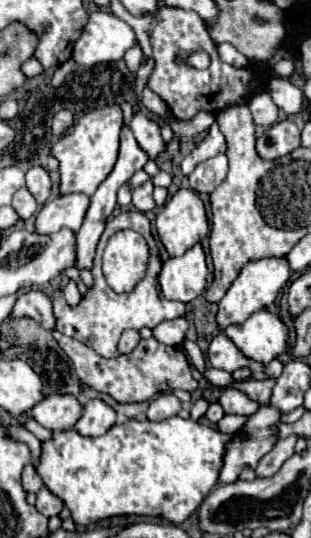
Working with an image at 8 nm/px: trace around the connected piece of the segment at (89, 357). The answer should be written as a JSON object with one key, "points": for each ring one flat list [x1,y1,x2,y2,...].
{"points":[[56,328,52,330,52,336,58,340,60,348,74,362,74,370,76,370,80,382,94,388,96,392,112,396,116,402,144,402,144,400,152,400,152,398,160,396,162,392,170,392,176,388,188,390,188,392,194,392,198,388,198,382,190,374,188,358,182,352,182,348,160,344,154,338,140,340,140,344,130,354,122,354,118,358,106,360,106,358,98,356,86,344,78,342,70,336,64,336]]}

